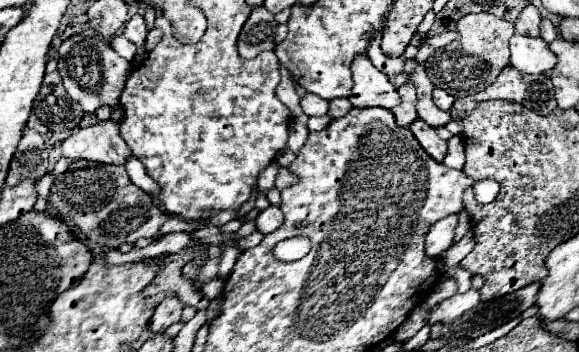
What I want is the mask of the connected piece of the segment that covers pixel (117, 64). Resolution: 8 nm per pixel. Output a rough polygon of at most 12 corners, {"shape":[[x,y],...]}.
{"shape":[[98,35],[60,49],[66,93],[86,113],[120,101],[130,63]]}

